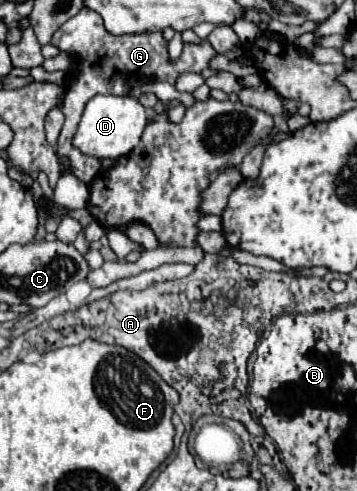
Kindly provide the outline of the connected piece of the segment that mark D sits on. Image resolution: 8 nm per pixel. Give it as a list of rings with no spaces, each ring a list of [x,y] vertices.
[[[96,95],[86,103],[72,143],[86,155],[92,155],[98,159],[118,159],[122,155],[128,155],[140,143],[146,123],[148,123],[146,109],[138,99],[130,95],[124,95],[124,97]]]

